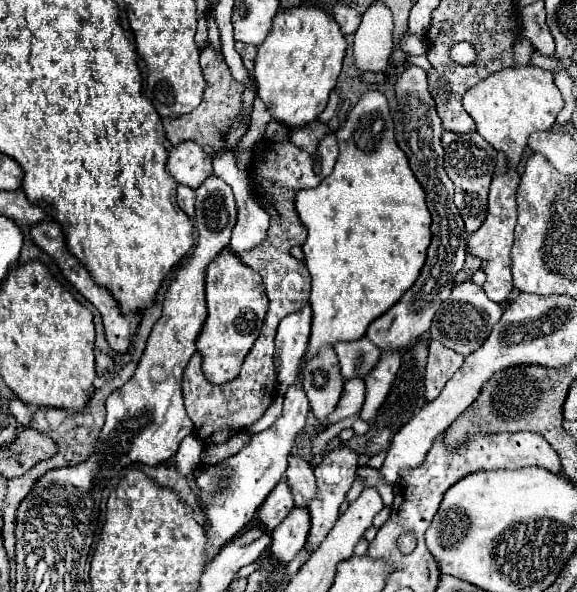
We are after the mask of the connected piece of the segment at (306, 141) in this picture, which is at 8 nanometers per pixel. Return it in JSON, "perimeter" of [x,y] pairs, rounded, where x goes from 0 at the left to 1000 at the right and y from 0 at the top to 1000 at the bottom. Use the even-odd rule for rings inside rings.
{"perimeter":[[[542,204],[542,211],[529,211],[525,218],[508,218],[504,242],[511,242],[515,248],[522,248],[525,255],[532,255],[536,262],[548,267],[549,245],[553,245],[556,231],[567,228],[567,225],[570,225],[567,208]]]}

